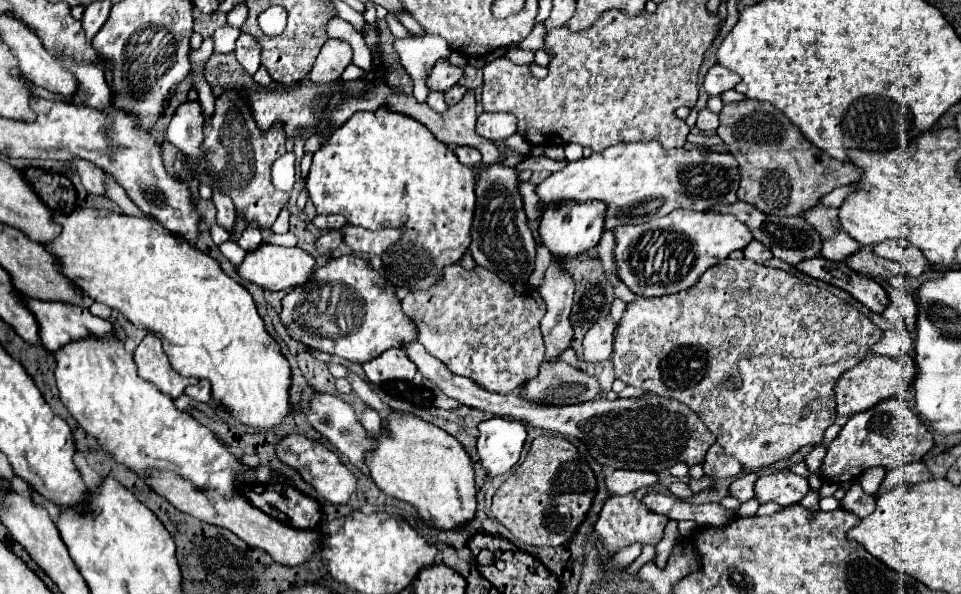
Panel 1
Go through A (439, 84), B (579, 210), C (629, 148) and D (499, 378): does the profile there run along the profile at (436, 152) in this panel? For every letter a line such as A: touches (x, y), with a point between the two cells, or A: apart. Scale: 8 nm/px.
A: apart
B: apart
C: apart
D: touches (437, 281)

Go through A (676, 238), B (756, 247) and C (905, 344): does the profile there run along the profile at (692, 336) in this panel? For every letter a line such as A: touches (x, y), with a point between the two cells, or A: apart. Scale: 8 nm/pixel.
A: touches (687, 287)
B: touches (754, 261)
C: touches (878, 342)

